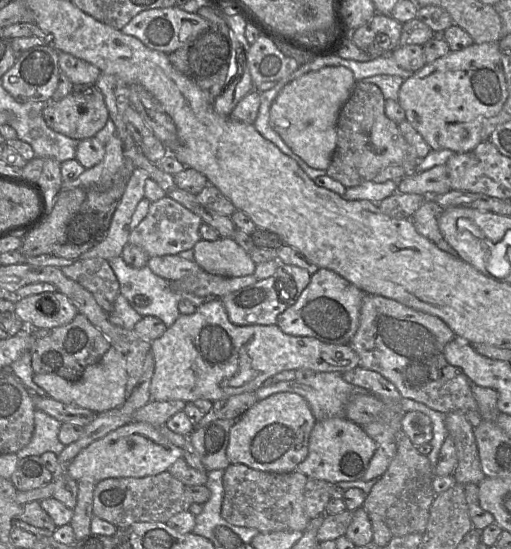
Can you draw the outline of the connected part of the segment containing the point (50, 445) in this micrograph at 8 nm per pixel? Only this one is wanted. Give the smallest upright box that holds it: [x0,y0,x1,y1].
[16,410,65,459]

